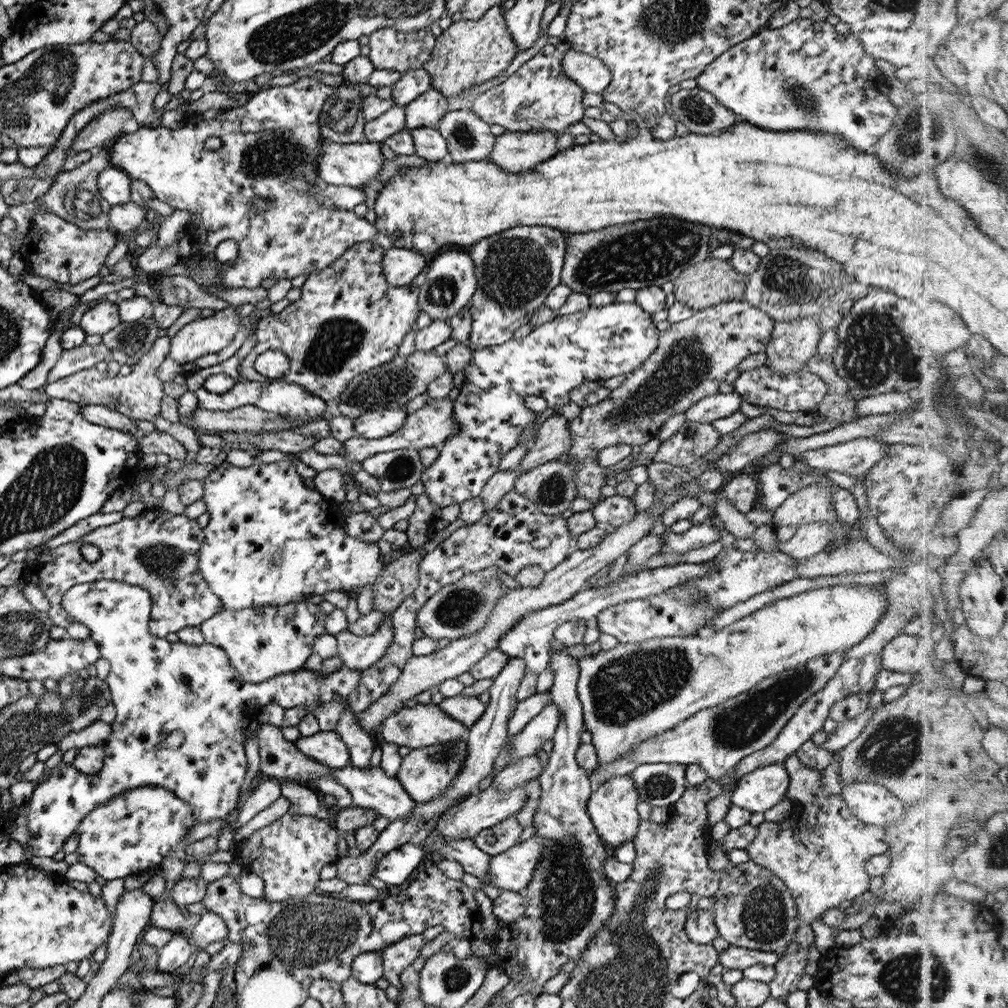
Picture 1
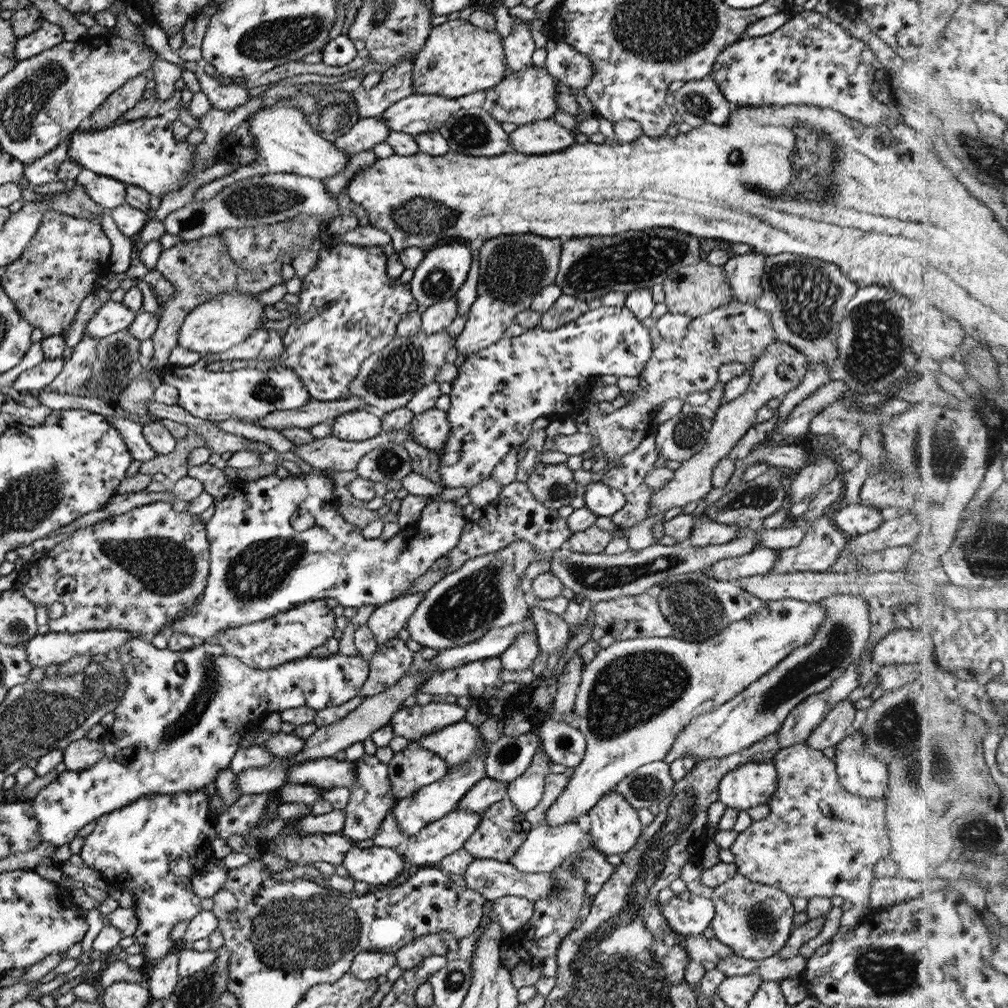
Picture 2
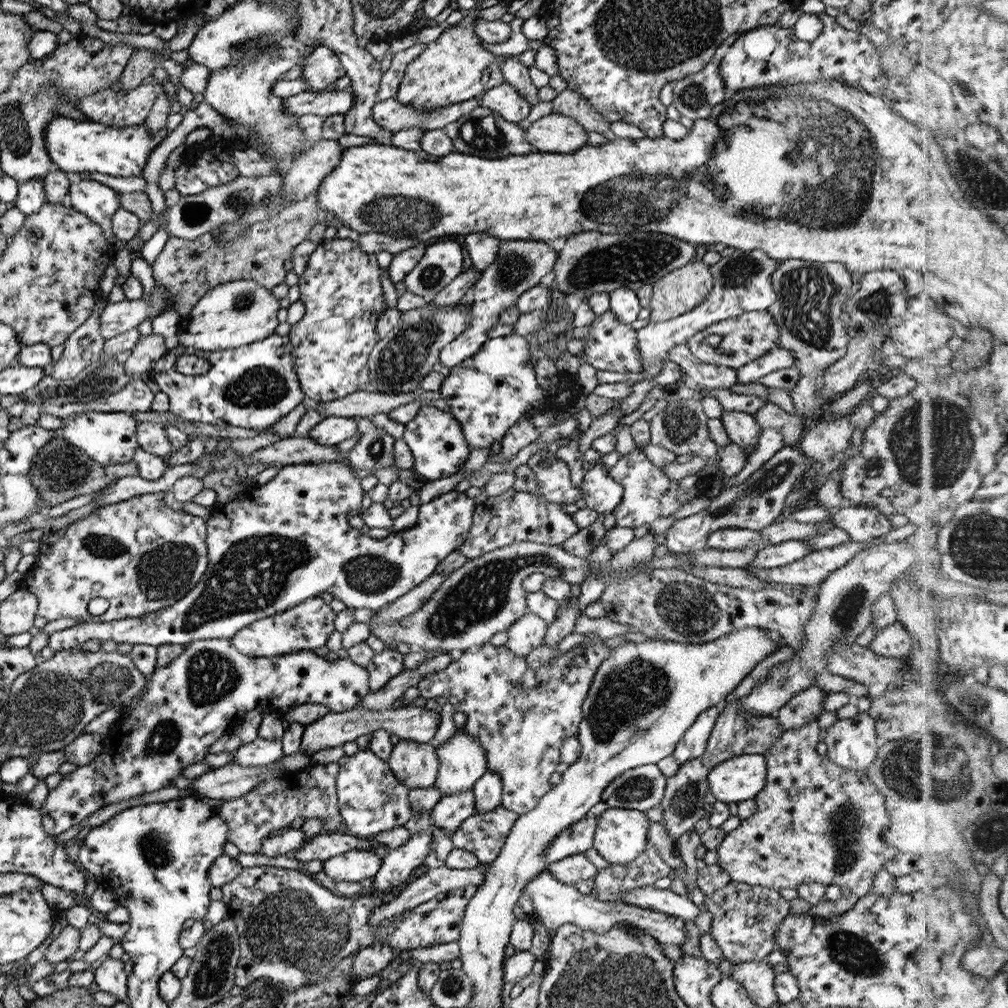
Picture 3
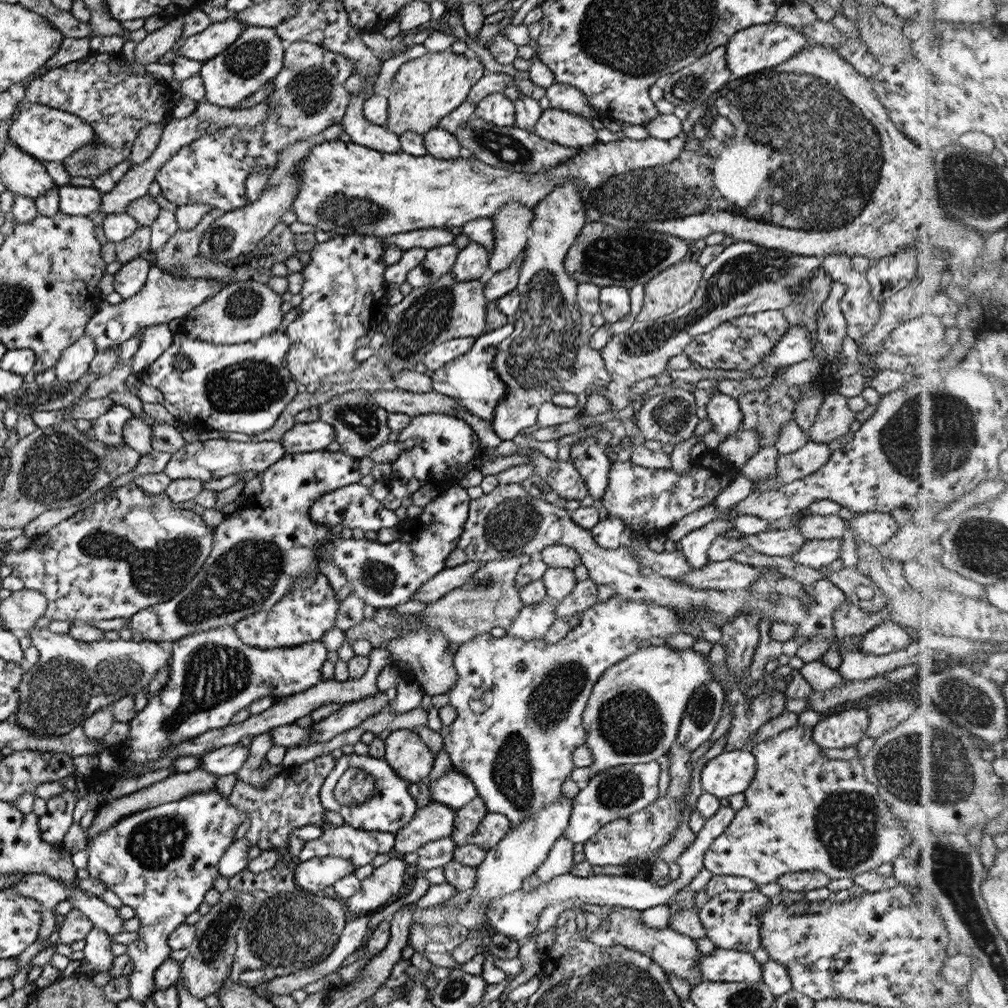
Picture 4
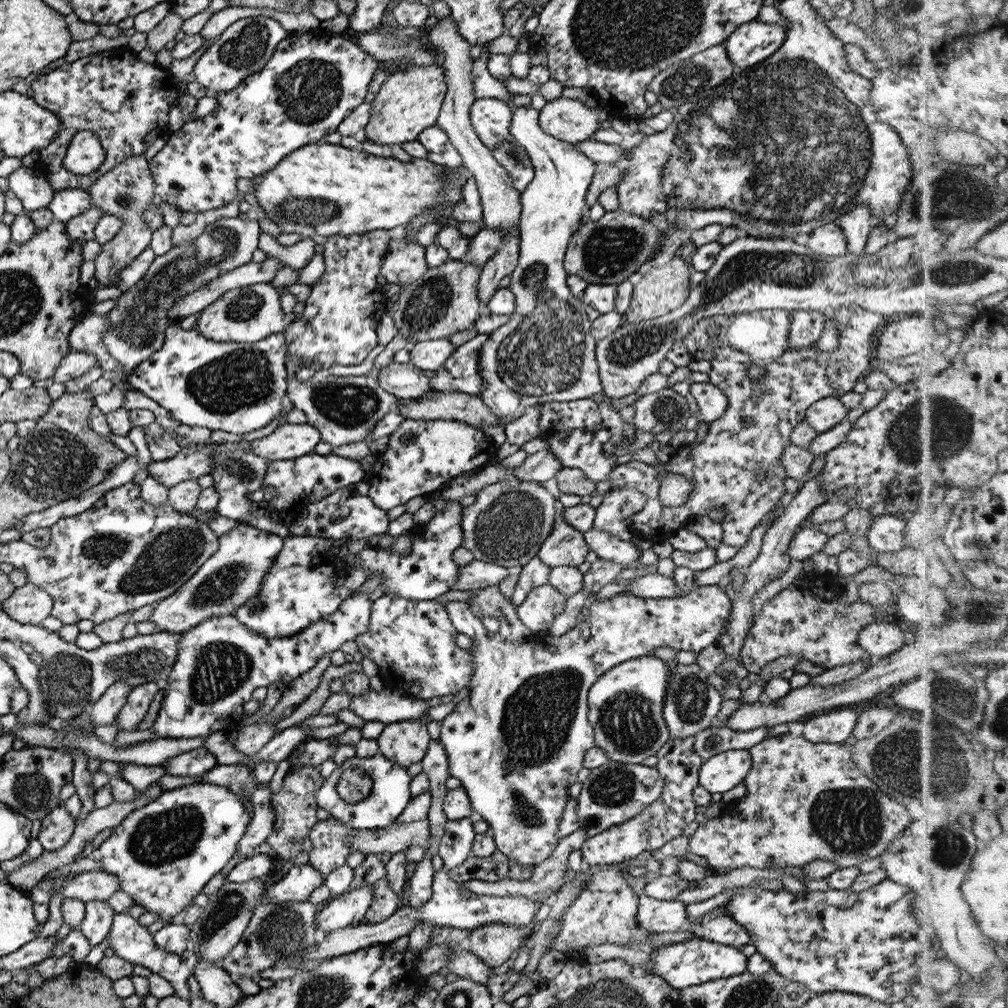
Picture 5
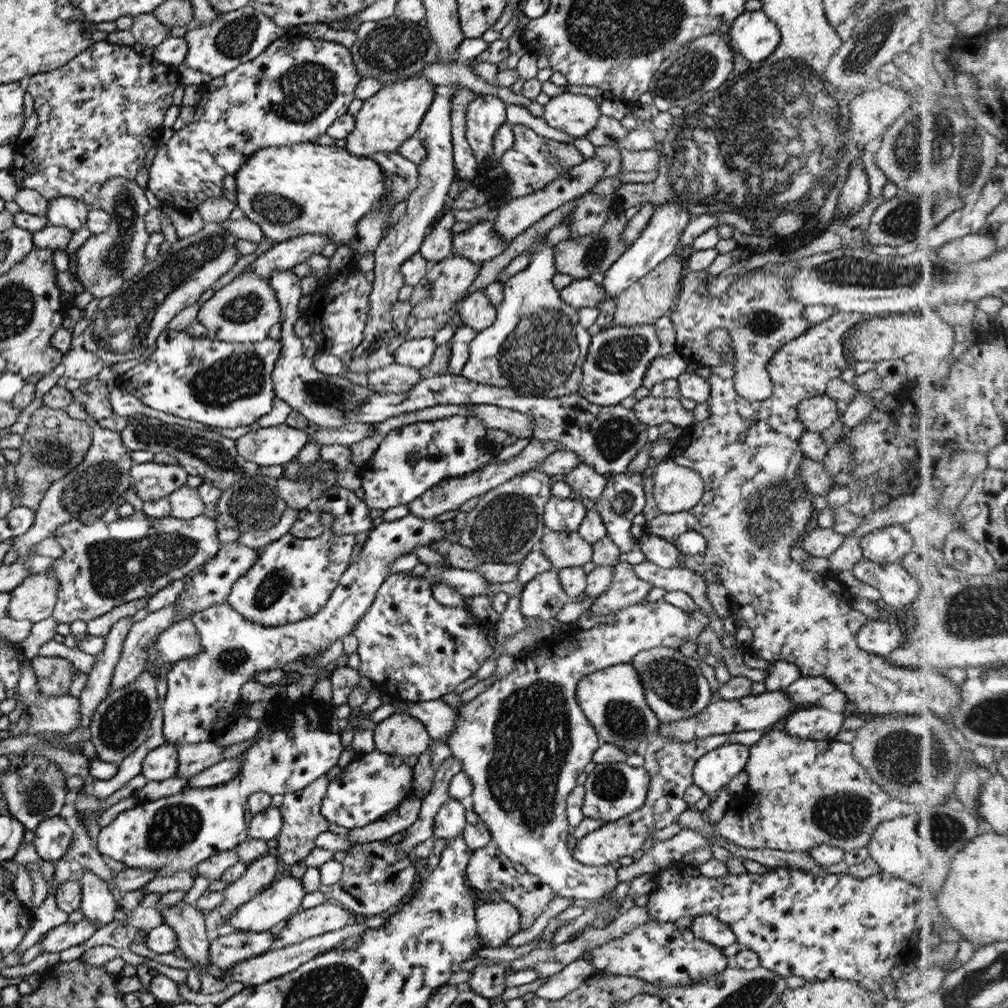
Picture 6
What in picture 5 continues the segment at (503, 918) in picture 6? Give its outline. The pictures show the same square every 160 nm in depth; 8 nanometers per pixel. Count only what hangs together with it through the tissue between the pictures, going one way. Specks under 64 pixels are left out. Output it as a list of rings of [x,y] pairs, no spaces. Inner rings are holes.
[[[486,924],[474,928],[468,934],[464,947],[470,954],[483,960],[489,968],[495,968],[511,958],[511,954],[529,934],[529,924],[516,927],[506,924]]]

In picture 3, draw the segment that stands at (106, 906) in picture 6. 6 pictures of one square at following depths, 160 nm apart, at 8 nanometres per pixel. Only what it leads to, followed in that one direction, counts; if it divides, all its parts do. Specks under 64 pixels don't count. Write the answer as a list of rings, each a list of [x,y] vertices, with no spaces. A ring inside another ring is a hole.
[[[108,955],[102,956],[99,968],[94,970],[93,988],[107,992],[117,998],[117,1002],[127,1002],[127,976],[123,972],[123,964]]]

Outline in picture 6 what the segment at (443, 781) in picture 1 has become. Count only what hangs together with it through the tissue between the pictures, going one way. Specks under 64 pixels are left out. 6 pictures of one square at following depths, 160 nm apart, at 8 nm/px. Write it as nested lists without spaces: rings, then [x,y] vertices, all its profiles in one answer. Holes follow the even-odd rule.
[[[392,713],[373,726],[372,741],[378,752],[393,755],[399,760],[427,751],[430,738],[425,727],[410,714]]]

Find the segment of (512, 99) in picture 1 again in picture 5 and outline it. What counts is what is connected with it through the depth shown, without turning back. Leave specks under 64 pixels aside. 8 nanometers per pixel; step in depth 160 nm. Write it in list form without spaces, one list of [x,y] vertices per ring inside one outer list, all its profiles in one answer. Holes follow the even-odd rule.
[[[497,98],[474,99],[469,107],[473,132],[489,151],[507,137],[511,115],[509,106]]]

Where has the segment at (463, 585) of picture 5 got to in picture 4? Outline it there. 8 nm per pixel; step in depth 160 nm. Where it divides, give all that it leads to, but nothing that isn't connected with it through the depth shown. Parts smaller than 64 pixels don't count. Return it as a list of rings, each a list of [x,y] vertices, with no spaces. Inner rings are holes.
[[[467,561],[454,568],[444,568],[441,572],[424,582],[412,595],[411,600],[429,604],[441,598],[446,592],[459,588],[469,580],[470,575],[481,567],[481,562]]]

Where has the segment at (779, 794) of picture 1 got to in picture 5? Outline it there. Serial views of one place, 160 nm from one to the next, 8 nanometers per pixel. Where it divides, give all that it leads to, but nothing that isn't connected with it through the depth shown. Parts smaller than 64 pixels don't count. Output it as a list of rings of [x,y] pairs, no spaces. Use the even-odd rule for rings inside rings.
[[[726,750],[710,756],[698,771],[698,784],[710,794],[722,794],[742,782],[751,769],[747,750]]]

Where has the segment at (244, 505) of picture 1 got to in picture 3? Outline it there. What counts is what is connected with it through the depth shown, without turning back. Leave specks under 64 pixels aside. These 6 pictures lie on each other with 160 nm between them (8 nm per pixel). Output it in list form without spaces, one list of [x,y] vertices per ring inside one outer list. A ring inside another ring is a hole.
[[[345,461],[283,465],[269,482],[251,490],[249,498],[255,508],[231,512],[231,502],[213,507],[206,519],[207,568],[185,596],[167,608],[149,612],[136,619],[84,622],[53,632],[48,636],[47,646],[56,651],[77,647],[86,640],[93,639],[155,647],[163,644],[186,645],[196,640],[230,639],[241,628],[285,612],[302,600],[320,597],[323,592],[329,592],[332,598],[341,600],[345,607],[352,610],[383,609],[423,582],[450,552],[458,551],[472,522],[474,500],[452,489],[421,504],[417,508],[418,519],[413,527],[393,530],[382,540],[373,540],[363,536],[360,530],[351,528],[346,521],[347,511],[358,512],[365,505],[365,493],[360,488],[360,480],[353,476],[353,469]]]

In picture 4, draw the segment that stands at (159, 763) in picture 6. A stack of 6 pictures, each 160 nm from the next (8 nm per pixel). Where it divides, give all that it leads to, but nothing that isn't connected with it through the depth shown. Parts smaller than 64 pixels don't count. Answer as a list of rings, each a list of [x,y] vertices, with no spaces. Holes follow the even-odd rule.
[[[238,742],[229,746],[217,748],[201,756],[201,766],[199,769],[223,776],[223,774],[233,774],[243,768],[245,760],[249,758],[250,751]]]

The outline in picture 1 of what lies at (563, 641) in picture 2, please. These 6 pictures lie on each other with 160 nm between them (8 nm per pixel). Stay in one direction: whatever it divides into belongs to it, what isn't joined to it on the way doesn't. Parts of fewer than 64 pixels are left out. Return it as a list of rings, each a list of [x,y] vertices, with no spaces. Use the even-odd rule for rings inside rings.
[[[561,645],[557,647],[556,652],[558,653],[551,653],[549,654],[548,660],[548,667],[553,669],[553,684],[548,690],[551,696],[551,702],[558,708],[560,712],[560,717],[558,718],[557,726],[554,728],[555,732],[553,736],[550,738],[553,746],[551,751],[547,753],[547,767],[544,768],[543,772],[538,775],[536,780],[540,786],[540,793],[538,798],[538,805],[536,811],[533,813],[532,824],[533,828],[535,828],[535,832],[533,833],[532,837],[537,837],[538,839],[542,840],[542,853],[540,854],[540,859],[536,864],[535,870],[532,872],[531,880],[529,884],[526,886],[526,907],[525,910],[521,913],[521,916],[514,920],[513,922],[501,922],[499,926],[499,931],[497,935],[497,928],[494,930],[494,934],[486,934],[486,930],[480,930],[476,937],[470,940],[470,950],[471,958],[477,958],[479,962],[485,962],[486,968],[497,968],[503,974],[508,976],[509,982],[508,984],[497,993],[497,999],[495,1002],[497,1004],[503,1004],[503,1002],[510,1003],[515,997],[519,995],[525,995],[529,993],[534,1000],[539,995],[542,994],[542,986],[548,980],[551,979],[552,976],[555,976],[560,972],[561,967],[569,962],[569,960],[577,961],[579,960],[579,956],[585,952],[584,948],[588,947],[588,944],[594,939],[594,934],[599,927],[602,927],[605,919],[608,919],[608,916],[612,913],[613,905],[614,905],[614,888],[612,888],[612,883],[604,877],[604,870],[602,862],[611,857],[611,850],[610,848],[605,845],[600,836],[597,836],[596,829],[593,828],[591,819],[587,816],[586,813],[586,802],[587,799],[590,797],[590,780],[588,777],[589,772],[585,771],[581,768],[580,765],[577,765],[576,760],[574,759],[574,752],[577,748],[577,745],[582,741],[582,730],[584,730],[583,721],[582,721],[582,706],[580,705],[579,699],[576,695],[576,684],[578,681],[578,674],[579,674],[579,667],[577,666],[577,661],[570,655],[565,653],[565,647]]]

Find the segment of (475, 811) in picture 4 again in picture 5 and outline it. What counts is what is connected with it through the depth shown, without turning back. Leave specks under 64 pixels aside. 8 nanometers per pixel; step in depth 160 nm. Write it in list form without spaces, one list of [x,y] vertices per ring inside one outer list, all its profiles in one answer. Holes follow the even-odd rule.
[[[470,817],[446,821],[436,852],[441,857],[444,871],[453,870],[470,854],[470,846],[475,836],[471,823]]]

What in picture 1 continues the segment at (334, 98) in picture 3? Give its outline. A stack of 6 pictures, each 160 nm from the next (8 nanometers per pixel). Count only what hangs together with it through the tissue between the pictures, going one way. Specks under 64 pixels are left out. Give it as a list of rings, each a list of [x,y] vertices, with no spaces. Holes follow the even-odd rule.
[[[422,68],[401,72],[401,80],[391,84],[391,100],[394,106],[404,106],[416,96],[430,89],[432,80],[429,73]]]

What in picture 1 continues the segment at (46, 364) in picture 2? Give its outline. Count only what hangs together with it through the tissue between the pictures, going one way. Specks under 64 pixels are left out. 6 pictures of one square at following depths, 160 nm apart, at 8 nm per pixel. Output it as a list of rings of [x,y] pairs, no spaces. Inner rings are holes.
[[[101,343],[93,346],[81,344],[75,348],[62,350],[57,361],[49,370],[45,382],[49,384],[74,372],[94,368],[94,364],[100,360],[110,360],[110,350]]]

